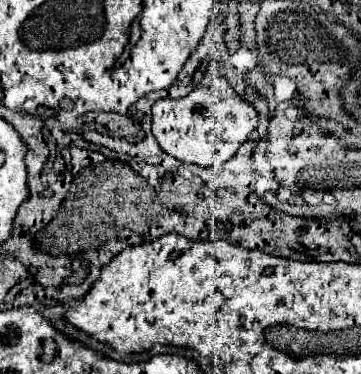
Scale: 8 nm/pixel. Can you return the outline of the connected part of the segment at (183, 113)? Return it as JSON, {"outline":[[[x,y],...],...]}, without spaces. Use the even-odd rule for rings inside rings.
{"outline":[[[219,78],[215,86],[199,86],[191,94],[179,100],[157,100],[153,104],[153,136],[161,149],[169,156],[189,164],[202,167],[223,166],[229,162],[237,150],[249,140],[251,132],[257,130],[259,114],[257,110],[243,100],[243,96],[235,90],[235,86],[227,78]]]}

